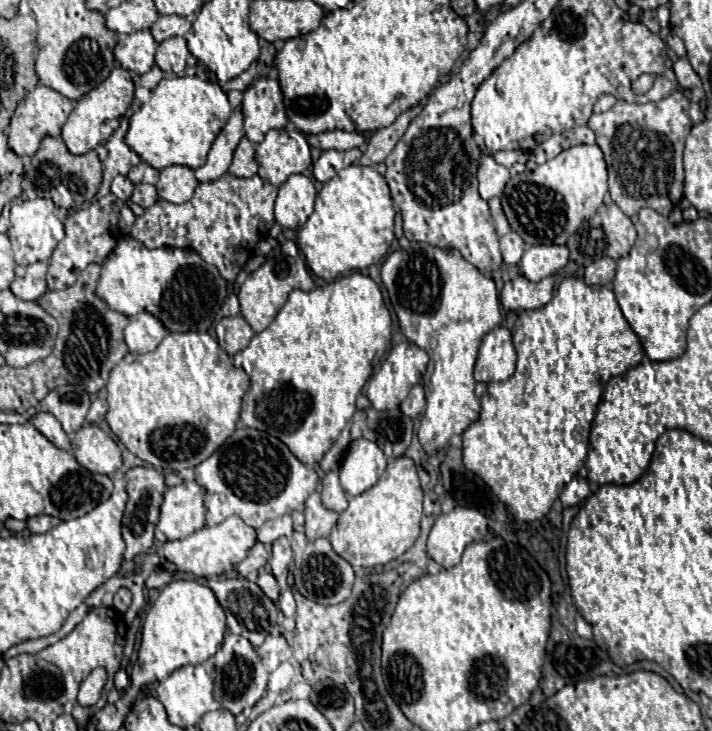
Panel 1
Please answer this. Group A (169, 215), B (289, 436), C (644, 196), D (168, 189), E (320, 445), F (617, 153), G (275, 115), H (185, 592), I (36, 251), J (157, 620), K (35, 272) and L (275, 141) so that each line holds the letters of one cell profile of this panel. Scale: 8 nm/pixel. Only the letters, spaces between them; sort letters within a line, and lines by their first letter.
A
B E
C F
D
G
H J
I
K
L

